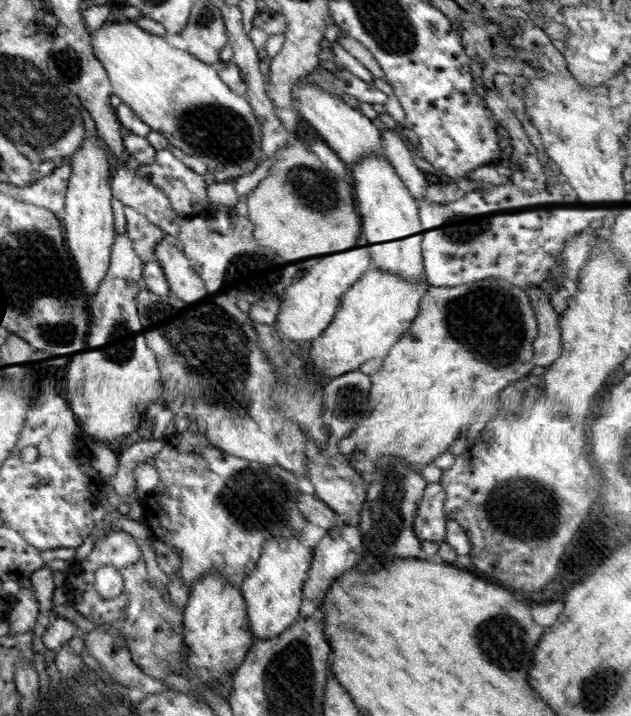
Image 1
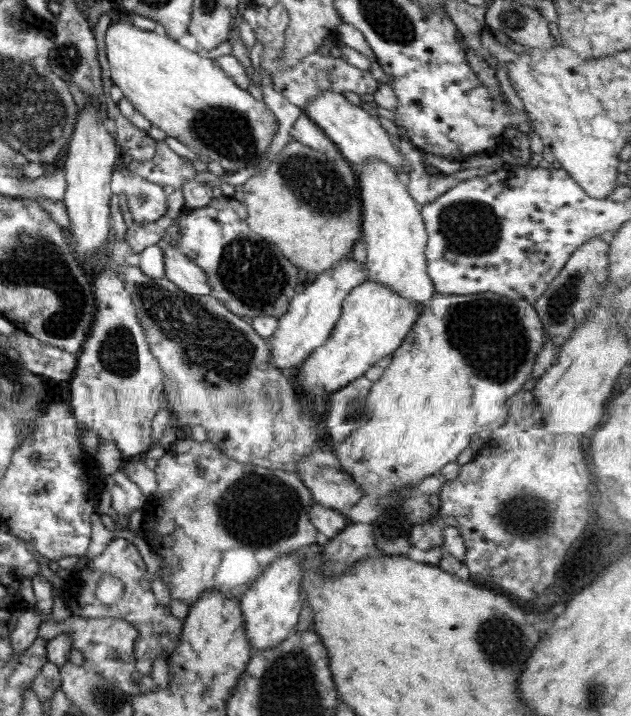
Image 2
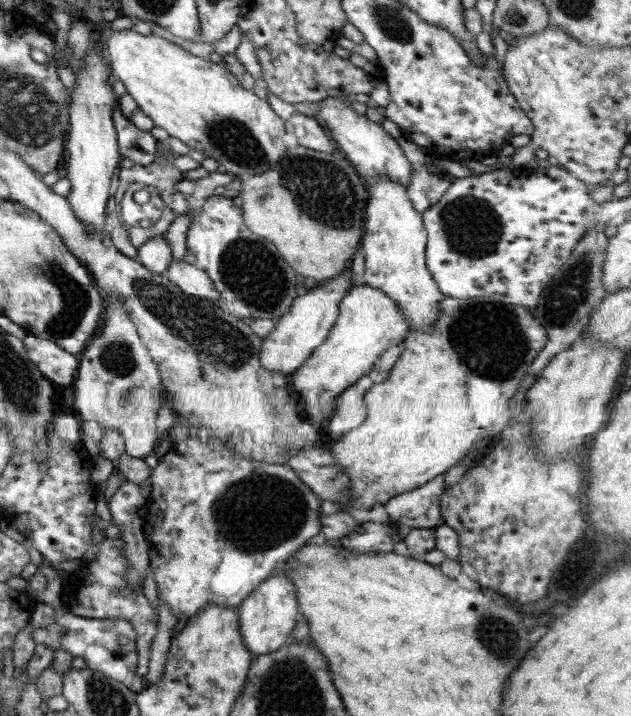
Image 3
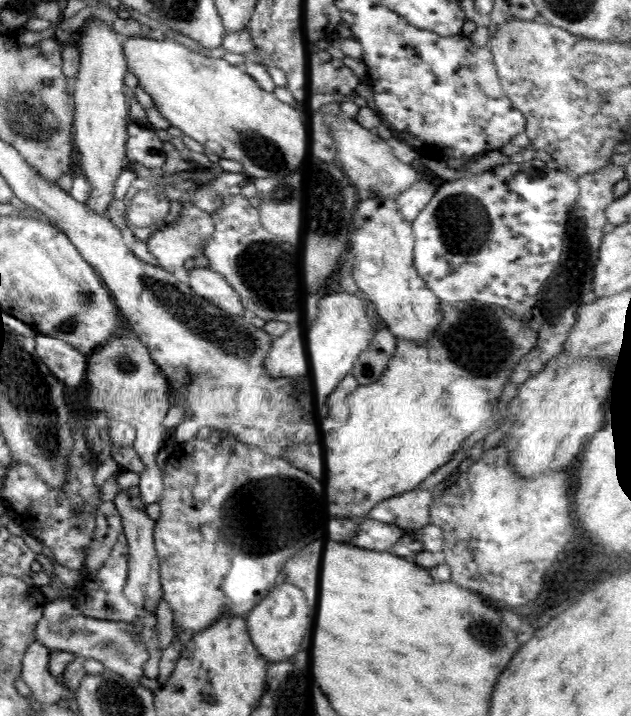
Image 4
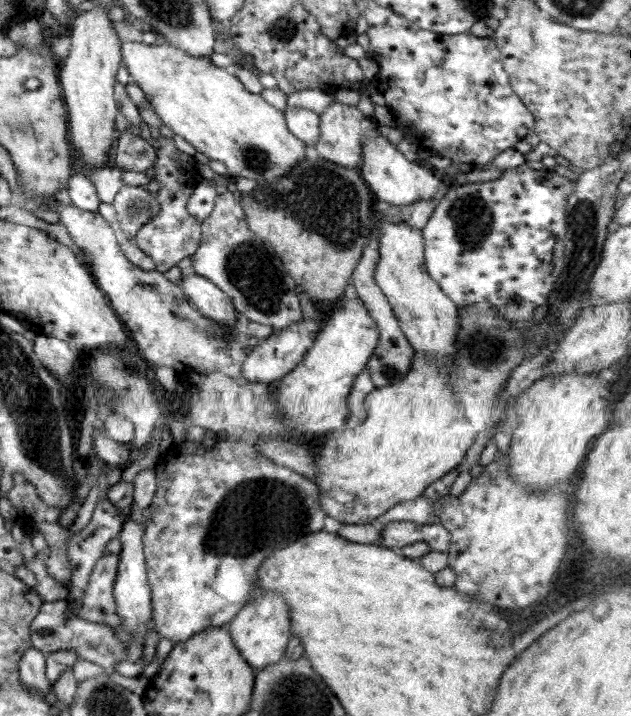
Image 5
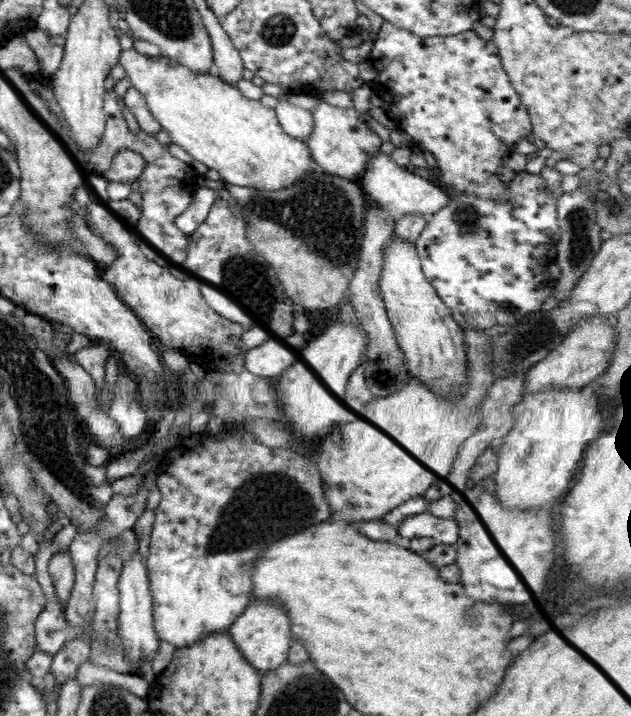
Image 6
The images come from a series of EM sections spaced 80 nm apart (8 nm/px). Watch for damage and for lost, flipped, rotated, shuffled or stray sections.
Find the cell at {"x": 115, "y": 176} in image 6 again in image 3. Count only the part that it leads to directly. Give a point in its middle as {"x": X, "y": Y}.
{"x": 141, "y": 146}

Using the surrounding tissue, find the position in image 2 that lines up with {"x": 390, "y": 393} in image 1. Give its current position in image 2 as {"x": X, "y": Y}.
{"x": 391, "y": 398}

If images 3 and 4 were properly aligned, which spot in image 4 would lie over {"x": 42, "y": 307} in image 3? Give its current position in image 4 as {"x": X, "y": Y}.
{"x": 48, "y": 307}

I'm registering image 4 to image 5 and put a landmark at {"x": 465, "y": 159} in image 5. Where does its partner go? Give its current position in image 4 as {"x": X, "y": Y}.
{"x": 456, "y": 159}

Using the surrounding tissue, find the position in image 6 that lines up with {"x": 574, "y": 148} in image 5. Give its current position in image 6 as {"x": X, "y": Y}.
{"x": 571, "y": 151}

